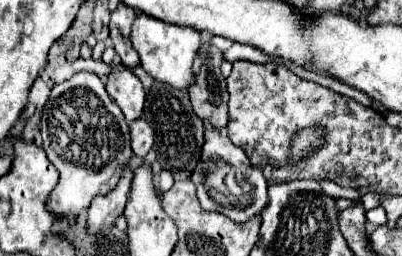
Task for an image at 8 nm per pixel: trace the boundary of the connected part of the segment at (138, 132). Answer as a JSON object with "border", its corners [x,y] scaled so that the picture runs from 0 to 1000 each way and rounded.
{"border":[[[343,461],[343,469],[333,469],[323,484],[323,531],[328,531],[328,586],[333,586],[333,602],[358,617],[373,594],[378,563],[383,563],[378,500],[368,492],[368,477]]]}

